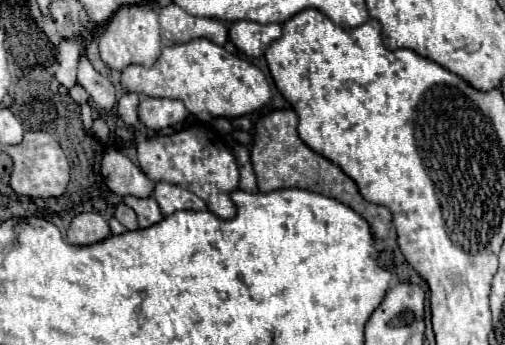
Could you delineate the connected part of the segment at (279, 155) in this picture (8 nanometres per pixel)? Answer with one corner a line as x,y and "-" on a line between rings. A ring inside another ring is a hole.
279,109
257,121
255,143
251,149
251,163
253,163
253,169
257,175
257,185
259,185
261,193
297,187
297,189
307,189
307,191
315,191
315,193
333,197
333,199
345,203
347,207
351,207
353,211
357,211
369,223
377,245
381,245
387,239
387,235
391,231
391,211
383,205
365,201
363,195
359,193
355,181
349,175
345,175
339,169
339,165
335,165
329,159
325,159
323,155
315,153
299,139
295,111

